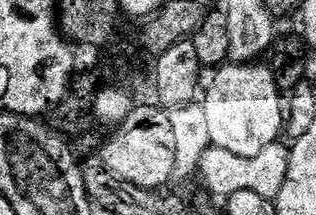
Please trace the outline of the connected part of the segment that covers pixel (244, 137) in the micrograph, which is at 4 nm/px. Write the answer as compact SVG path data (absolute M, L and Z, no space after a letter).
M233 62L227 63L225 66L217 69L213 73L214 81L210 84L210 89L206 92L204 97L204 114L208 114L208 134L210 135L210 142L213 147L220 150L232 150L232 154L240 154L240 158L252 158L252 154L260 154L260 150L264 150L264 146L275 143L279 139L278 136L283 135L284 125L280 120L279 103L283 100L283 93L278 91L273 74L270 73L269 67L262 66L262 68L254 68L258 66L251 66L250 64L236 64Z

